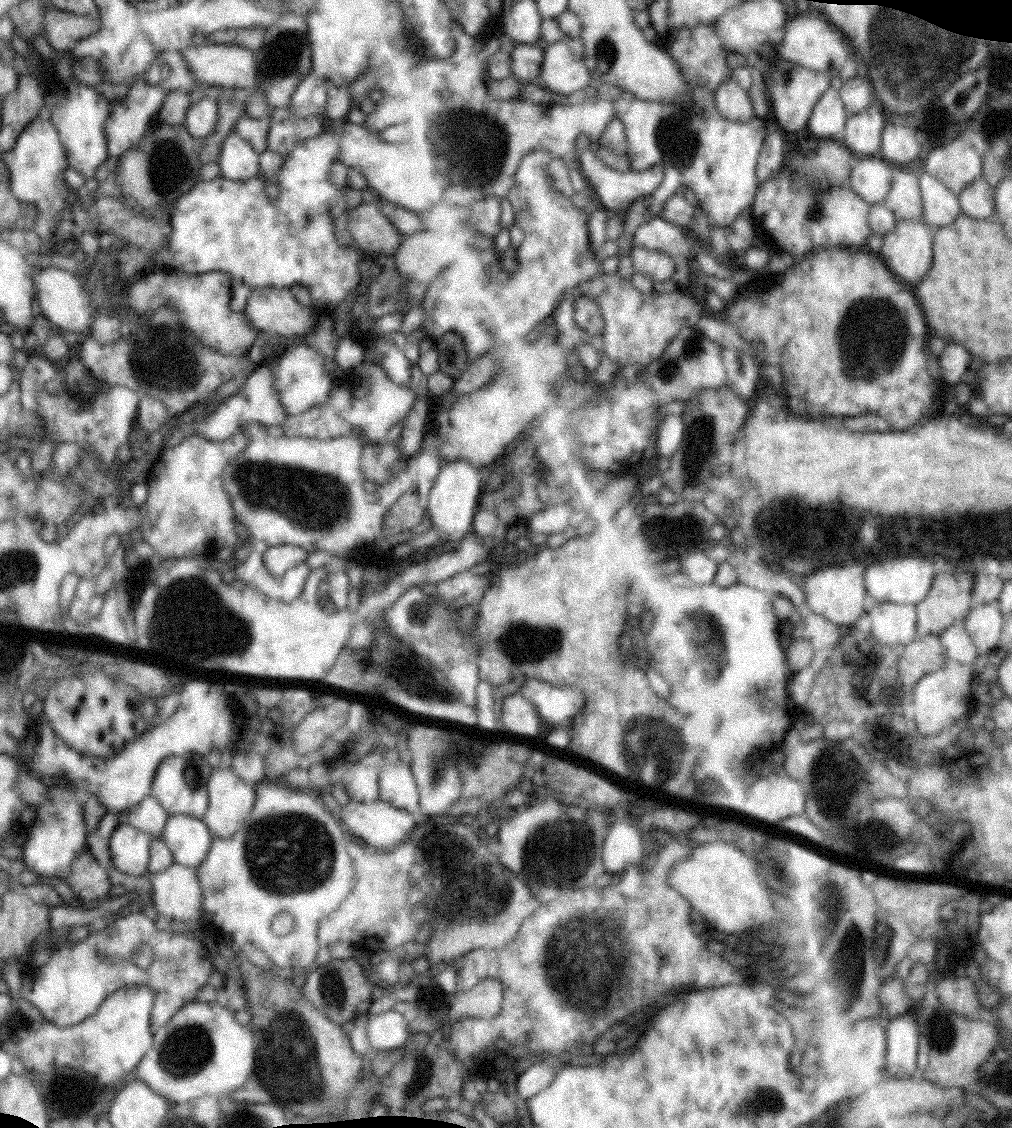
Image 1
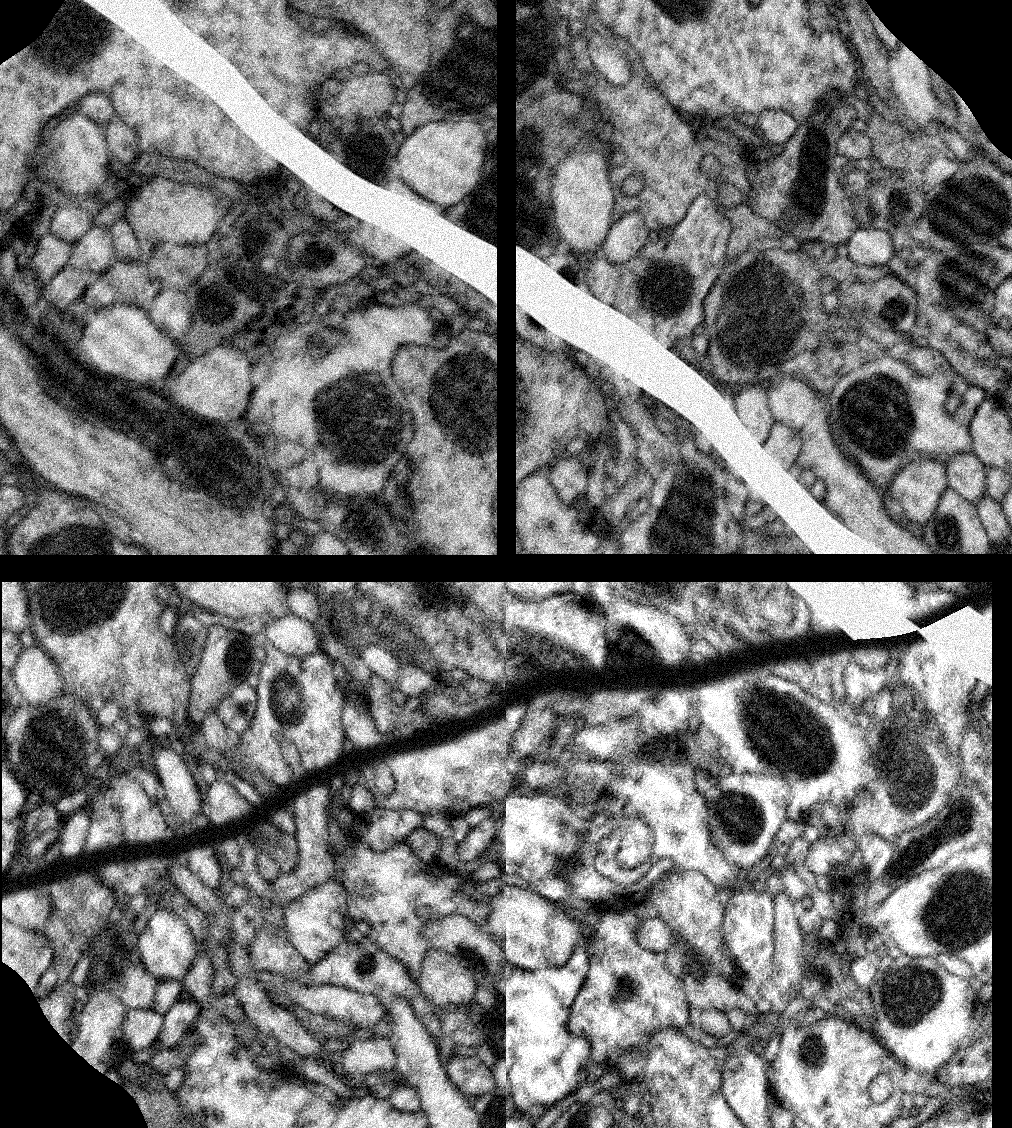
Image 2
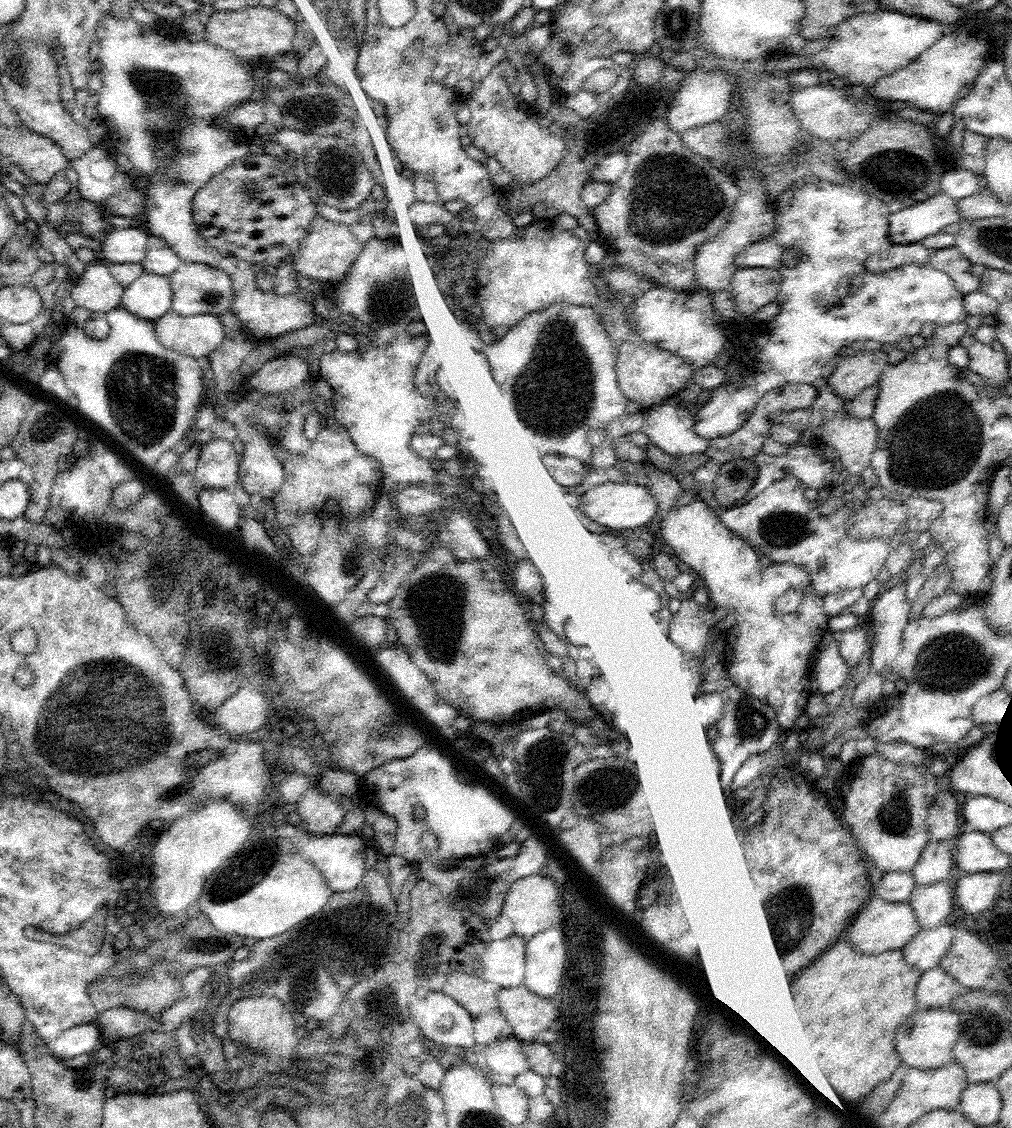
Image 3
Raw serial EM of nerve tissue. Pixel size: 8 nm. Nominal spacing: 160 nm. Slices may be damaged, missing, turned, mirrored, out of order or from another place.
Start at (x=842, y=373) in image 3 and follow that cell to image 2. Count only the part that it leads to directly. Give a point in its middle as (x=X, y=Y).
(x=443, y=979)

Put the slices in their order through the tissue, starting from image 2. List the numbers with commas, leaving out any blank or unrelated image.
2, 1, 3

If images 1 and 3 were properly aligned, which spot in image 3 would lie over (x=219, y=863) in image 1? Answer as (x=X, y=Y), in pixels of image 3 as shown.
(x=124, y=330)

